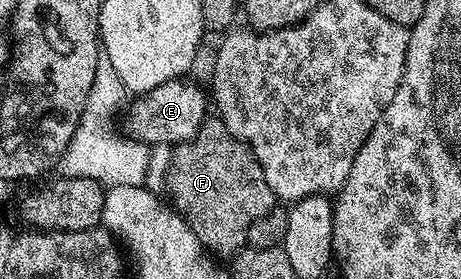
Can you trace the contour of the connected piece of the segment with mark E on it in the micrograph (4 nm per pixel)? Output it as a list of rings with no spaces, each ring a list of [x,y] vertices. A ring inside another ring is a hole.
[[[172,79],[171,81],[167,81],[163,85],[159,85],[155,89],[151,89],[150,91],[146,91],[144,93],[138,94],[136,96],[137,99],[134,101],[133,104],[129,107],[129,116],[125,119],[125,127],[124,130],[128,132],[130,136],[134,139],[138,139],[140,143],[148,143],[150,145],[156,145],[156,143],[169,143],[168,145],[176,145],[179,143],[185,143],[187,142],[191,137],[195,137],[195,133],[198,129],[200,129],[201,124],[205,122],[207,118],[207,112],[205,112],[205,99],[207,103],[207,95],[205,92],[205,95],[203,92],[200,91],[199,88],[196,87],[193,83],[185,83],[189,81],[182,81],[181,79]]]

